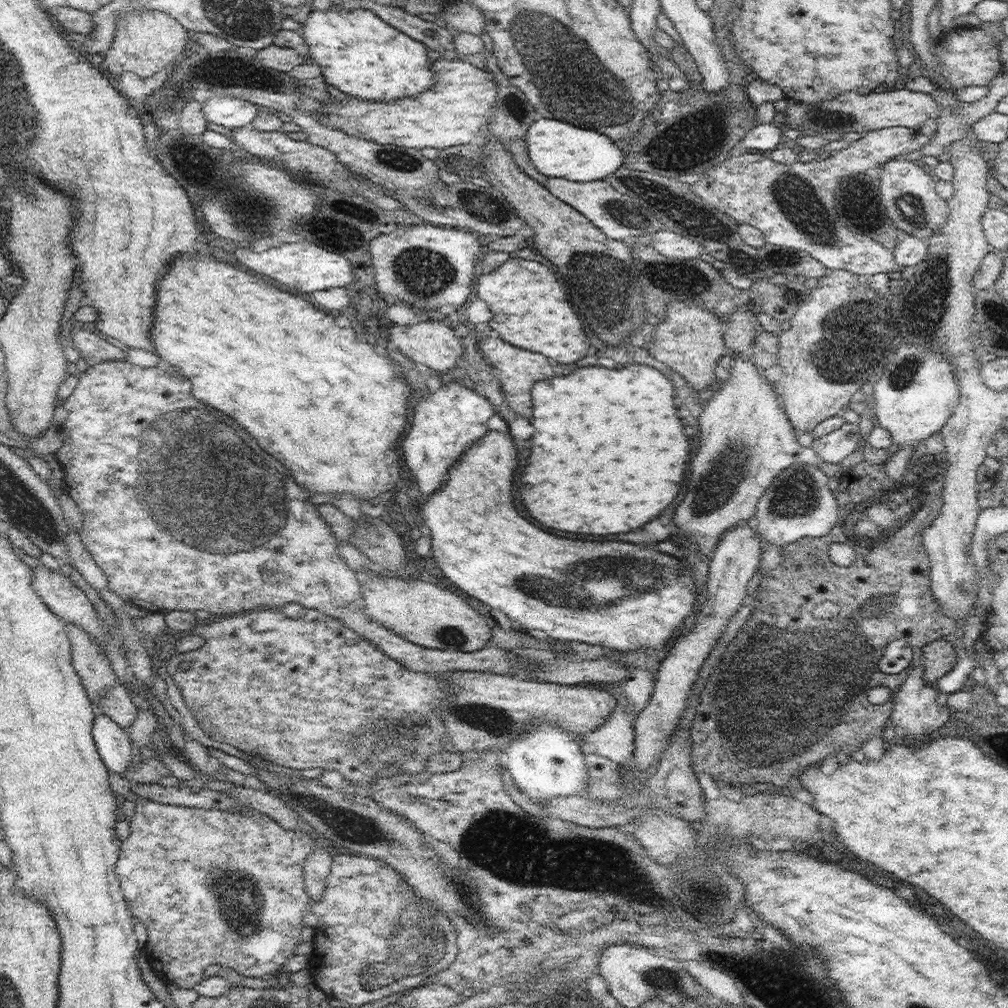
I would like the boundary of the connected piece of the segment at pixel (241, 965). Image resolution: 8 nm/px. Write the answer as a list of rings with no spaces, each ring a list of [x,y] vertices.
[[[149,798],[135,800],[136,812],[132,816],[129,827],[129,836],[121,841],[119,859],[115,866],[115,873],[119,878],[120,889],[127,908],[141,924],[147,928],[147,943],[143,946],[145,958],[151,963],[155,975],[168,983],[180,988],[193,988],[204,978],[204,968],[210,964],[219,964],[234,969],[242,976],[268,977],[280,968],[292,955],[294,949],[302,942],[301,928],[305,926],[305,914],[310,910],[311,901],[305,892],[303,868],[307,856],[315,849],[316,840],[304,831],[286,830],[267,816],[255,809],[244,812],[228,812],[210,808],[186,808],[186,806],[172,806],[160,804]]]

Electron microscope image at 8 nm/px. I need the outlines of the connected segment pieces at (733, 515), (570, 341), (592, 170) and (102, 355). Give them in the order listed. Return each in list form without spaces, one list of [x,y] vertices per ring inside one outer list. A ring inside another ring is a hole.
[[[736,354],[732,357],[729,377],[710,398],[704,412],[698,418],[702,428],[702,450],[698,450],[694,460],[690,462],[692,476],[688,494],[674,514],[678,528],[692,536],[691,542],[698,543],[698,553],[708,557],[712,556],[715,546],[728,529],[750,520],[756,514],[759,500],[770,483],[791,464],[812,463],[822,468],[828,477],[840,477],[844,473],[844,468],[839,464],[825,462],[819,456],[815,456],[811,447],[800,445],[798,434],[788,420],[784,407],[779,403],[777,392],[773,389],[772,383],[762,375],[762,371],[757,369],[759,366],[756,365],[754,358],[749,354]]]
[[[509,258],[494,272],[480,276],[475,290],[477,298],[490,306],[494,314],[490,326],[498,330],[502,340],[518,348],[542,352],[562,364],[572,364],[588,356],[590,340],[582,330],[582,322],[572,310],[566,290],[548,266],[534,260]]]
[[[539,116],[525,134],[528,152],[535,167],[547,177],[567,178],[576,182],[605,179],[623,166],[624,152],[614,141],[594,129],[568,126],[566,121]]]
[[[73,330],[71,344],[81,353],[81,357],[94,366],[106,360],[123,360],[127,354],[122,348],[102,340],[100,336],[86,332],[86,330]]]

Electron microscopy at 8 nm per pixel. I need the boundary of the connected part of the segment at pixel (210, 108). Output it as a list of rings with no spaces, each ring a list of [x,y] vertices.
[[[212,93],[203,103],[203,113],[209,122],[236,129],[251,125],[260,106],[233,96]]]

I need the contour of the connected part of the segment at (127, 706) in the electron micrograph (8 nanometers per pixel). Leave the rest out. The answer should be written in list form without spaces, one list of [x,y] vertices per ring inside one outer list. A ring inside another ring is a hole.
[[[125,684],[114,685],[100,700],[103,712],[122,728],[129,727],[138,714],[138,707],[130,699],[130,692]]]

